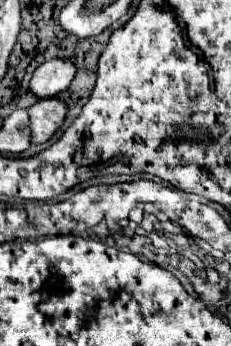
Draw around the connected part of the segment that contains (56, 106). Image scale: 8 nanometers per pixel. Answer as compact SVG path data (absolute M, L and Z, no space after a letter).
M58 98L38 100L28 110L30 116L30 142L40 144L52 138L52 134L62 126L66 116L66 106Z

